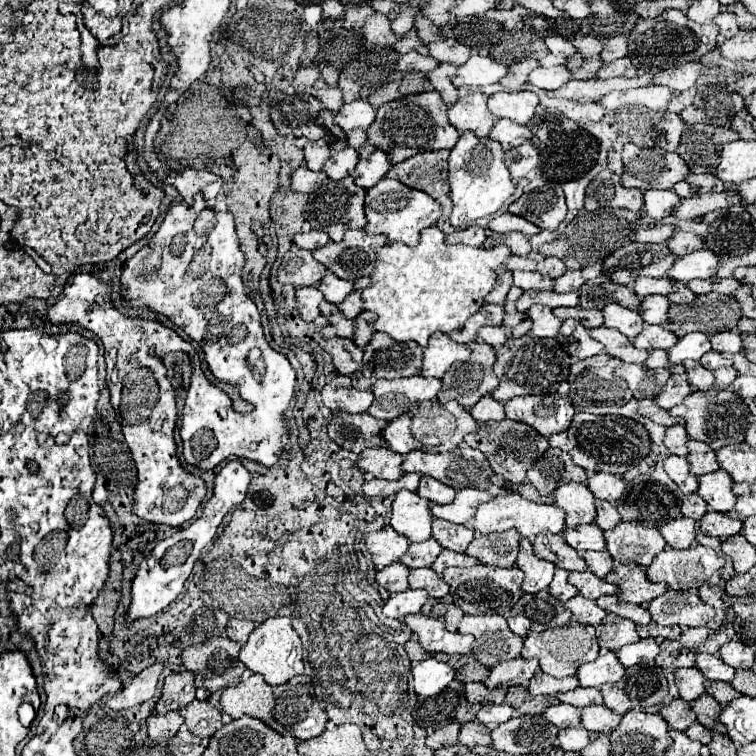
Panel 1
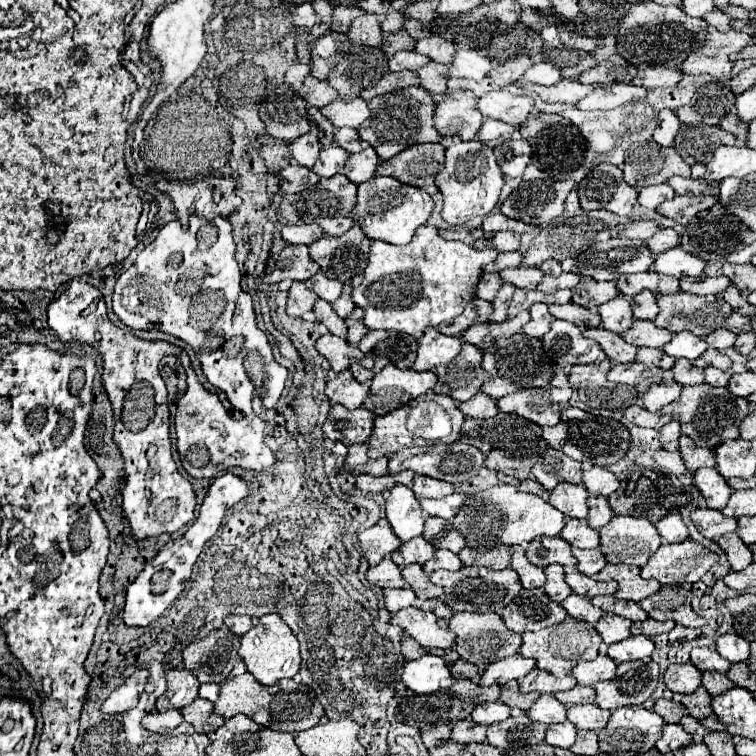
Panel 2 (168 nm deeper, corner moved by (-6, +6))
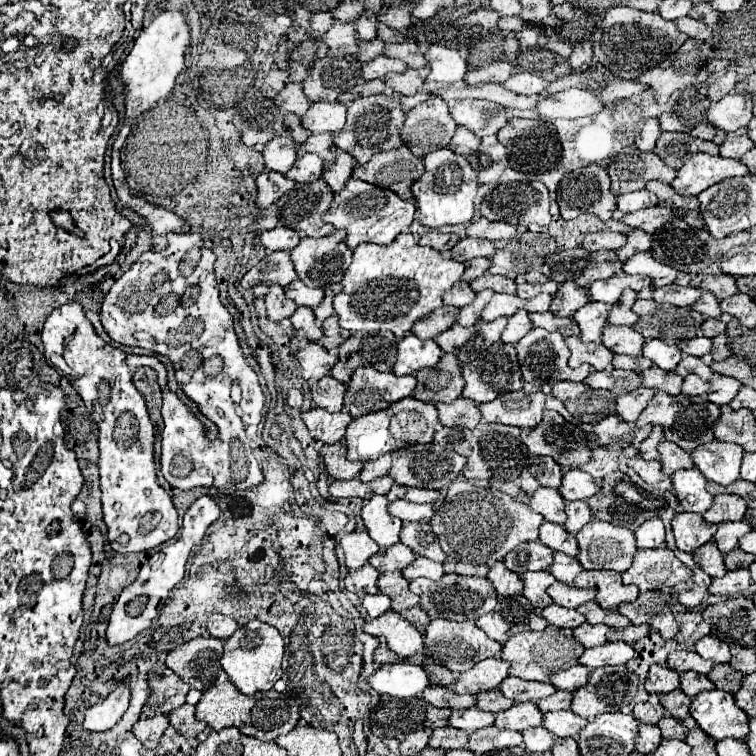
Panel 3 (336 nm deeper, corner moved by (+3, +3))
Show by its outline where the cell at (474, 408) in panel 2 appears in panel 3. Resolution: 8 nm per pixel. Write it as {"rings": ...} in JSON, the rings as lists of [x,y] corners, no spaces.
{"rings":[[[458,398],[452,404],[438,402],[438,420],[442,426],[464,426],[464,428],[474,428],[480,422],[480,412],[474,400],[468,398]]]}

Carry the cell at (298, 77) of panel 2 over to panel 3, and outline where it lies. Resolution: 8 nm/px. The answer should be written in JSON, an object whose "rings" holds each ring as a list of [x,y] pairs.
{"rings":[[[272,68],[270,72],[268,72],[268,76],[266,76],[266,80],[264,80],[264,84],[262,84],[262,94],[266,96],[266,98],[276,98],[276,94],[280,92],[280,88],[286,84],[286,72],[284,70],[278,70],[278,68]]]}

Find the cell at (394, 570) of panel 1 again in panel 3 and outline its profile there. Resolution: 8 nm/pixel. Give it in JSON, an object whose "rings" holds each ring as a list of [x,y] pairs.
{"rings":[[[366,564],[360,570],[348,572],[348,576],[344,578],[344,588],[348,592],[356,592],[358,596],[362,596],[362,594],[376,594],[378,592],[378,586],[376,586],[378,576],[380,576],[378,570],[372,568],[370,564]]]}

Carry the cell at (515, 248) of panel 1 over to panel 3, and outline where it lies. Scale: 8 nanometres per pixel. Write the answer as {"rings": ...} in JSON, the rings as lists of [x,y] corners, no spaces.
{"rings":[[[462,238],[454,248],[452,248],[452,258],[458,262],[468,262],[472,258],[484,256],[492,258],[496,252],[494,244],[490,240],[476,240],[476,238]]]}

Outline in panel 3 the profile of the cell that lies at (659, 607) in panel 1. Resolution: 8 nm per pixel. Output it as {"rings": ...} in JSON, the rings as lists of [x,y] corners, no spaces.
{"rings":[[[650,590],[642,592],[634,602],[618,606],[618,612],[626,616],[632,624],[648,624],[658,630],[664,640],[674,638],[678,624],[670,612],[670,592],[668,590]]]}

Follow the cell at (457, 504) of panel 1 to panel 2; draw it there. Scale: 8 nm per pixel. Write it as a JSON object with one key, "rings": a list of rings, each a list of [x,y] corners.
{"rings":[[[453,493],[453,495],[443,497],[443,499],[419,499],[419,503],[427,515],[453,519],[455,513],[459,513],[459,509],[467,497],[469,497],[467,493]]]}

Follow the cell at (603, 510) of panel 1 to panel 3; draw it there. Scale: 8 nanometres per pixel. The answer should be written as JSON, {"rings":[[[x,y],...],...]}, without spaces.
{"rings":[[[570,502],[570,504],[566,504],[564,512],[566,512],[566,516],[568,516],[566,522],[564,522],[564,528],[566,528],[566,532],[570,532],[572,536],[574,536],[584,524],[588,524],[588,522],[592,520],[592,514],[590,514],[590,508],[588,508],[586,502]]]}

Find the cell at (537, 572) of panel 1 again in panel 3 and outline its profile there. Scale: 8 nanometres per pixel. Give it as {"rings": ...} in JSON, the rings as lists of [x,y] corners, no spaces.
{"rings":[[[494,562],[486,574],[486,578],[494,584],[496,594],[500,596],[514,596],[522,592],[522,580],[518,574],[504,568],[504,562]]]}

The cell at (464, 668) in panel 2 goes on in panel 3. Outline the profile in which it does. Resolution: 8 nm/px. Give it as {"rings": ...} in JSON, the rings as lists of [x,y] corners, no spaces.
{"rings":[[[432,666],[430,672],[428,672],[428,676],[430,676],[430,684],[448,686],[448,688],[454,684],[454,678],[456,678],[454,672],[450,672],[448,668],[442,668],[442,666]]]}

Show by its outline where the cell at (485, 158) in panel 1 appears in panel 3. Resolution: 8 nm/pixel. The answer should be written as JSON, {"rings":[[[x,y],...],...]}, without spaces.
{"rings":[[[448,148],[424,156],[424,174],[412,184],[412,196],[418,208],[418,222],[422,226],[438,228],[446,224],[468,224],[474,216],[474,196],[478,190],[478,174],[472,170],[464,156]]]}

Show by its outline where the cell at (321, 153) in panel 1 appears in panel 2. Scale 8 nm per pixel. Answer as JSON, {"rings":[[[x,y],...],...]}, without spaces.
{"rings":[[[313,127],[307,135],[297,137],[293,143],[289,143],[291,155],[299,165],[305,165],[305,167],[315,165],[315,161],[319,157],[319,151],[321,151],[321,141],[319,141],[317,133],[319,133],[319,129]]]}

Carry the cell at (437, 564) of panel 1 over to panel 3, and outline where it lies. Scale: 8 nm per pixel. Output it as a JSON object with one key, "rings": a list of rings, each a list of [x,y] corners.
{"rings":[[[416,558],[414,562],[410,562],[404,570],[402,576],[406,580],[414,580],[414,578],[430,578],[430,580],[438,580],[444,574],[442,564],[432,562],[428,558]]]}

